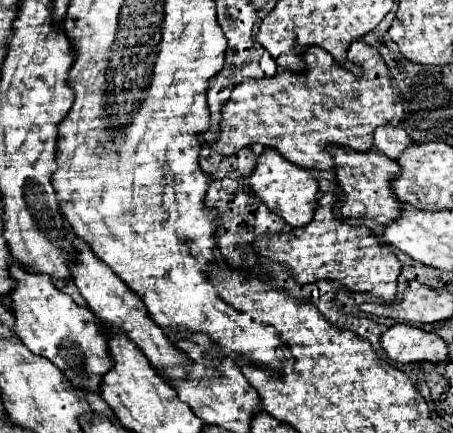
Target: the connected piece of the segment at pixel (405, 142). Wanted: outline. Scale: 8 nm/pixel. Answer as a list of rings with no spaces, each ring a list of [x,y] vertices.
[[[378,126],[374,128],[374,148],[388,158],[396,160],[398,154],[412,144],[410,136],[400,126]]]

